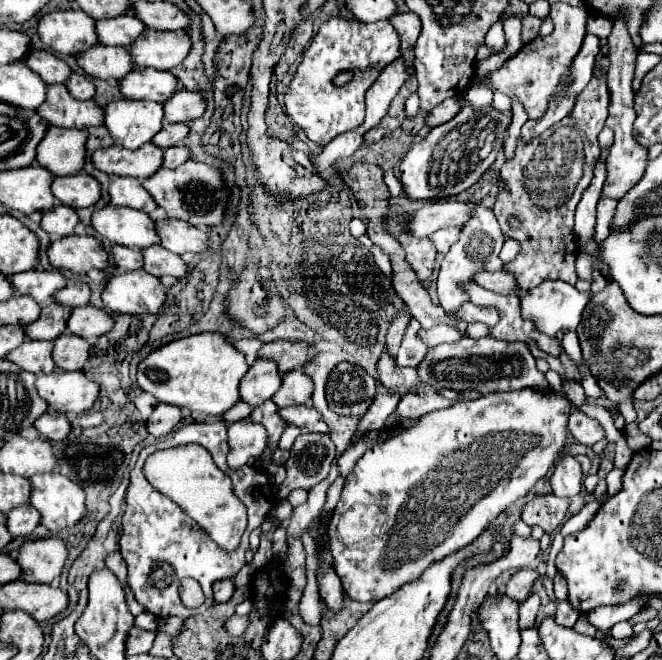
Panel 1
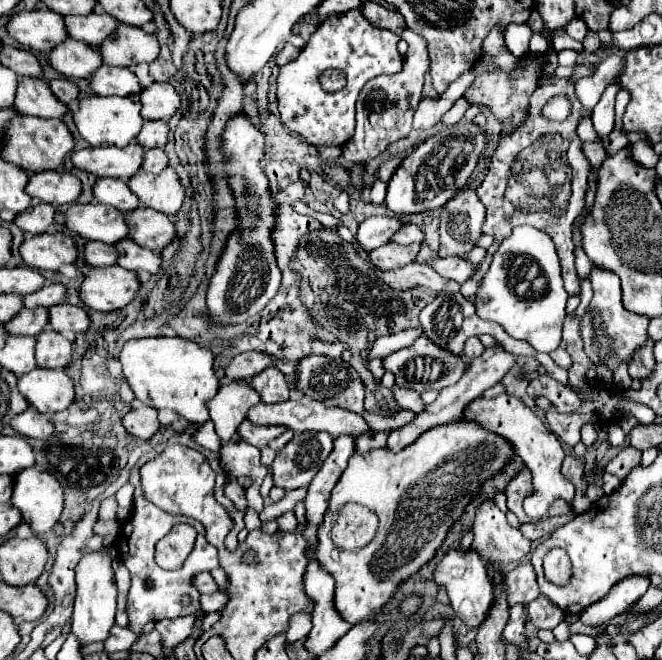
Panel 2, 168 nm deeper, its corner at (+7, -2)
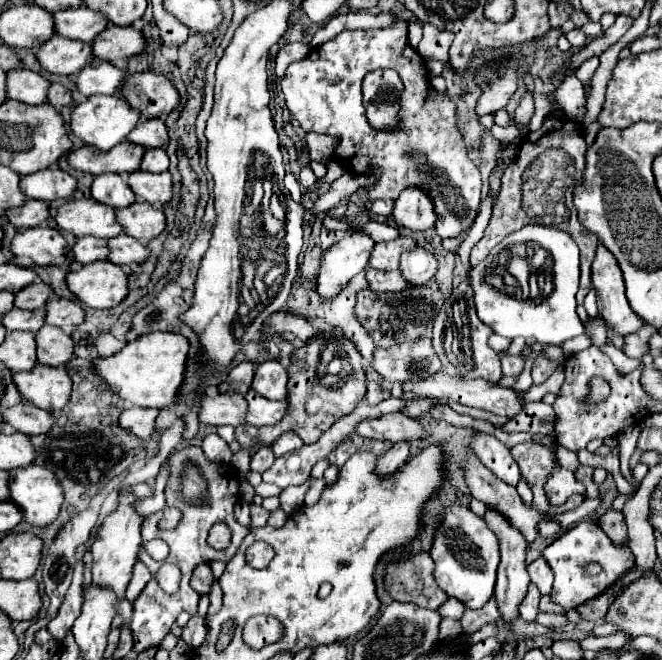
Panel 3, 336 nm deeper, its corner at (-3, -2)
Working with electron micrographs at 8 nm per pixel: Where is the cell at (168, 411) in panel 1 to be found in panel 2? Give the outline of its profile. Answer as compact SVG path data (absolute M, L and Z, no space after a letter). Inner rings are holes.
M142 405L138 409L130 409L122 417L122 423L132 437L140 437L140 439L150 439L160 427L158 411L152 407L146 407L146 405Z

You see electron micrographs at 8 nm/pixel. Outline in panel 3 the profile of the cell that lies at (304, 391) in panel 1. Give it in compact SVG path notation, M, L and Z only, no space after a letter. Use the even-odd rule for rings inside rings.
M266 361L256 367L252 389L266 399L288 397L288 373L278 361Z

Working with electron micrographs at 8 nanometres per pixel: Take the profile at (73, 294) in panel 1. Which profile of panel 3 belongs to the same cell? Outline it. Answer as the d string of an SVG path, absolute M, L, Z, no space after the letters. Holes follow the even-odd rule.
M32 283L30 287L24 287L22 291L16 293L16 301L14 305L20 307L20 309L28 309L28 311L34 311L34 309L44 309L50 295L52 295L52 287L48 283Z

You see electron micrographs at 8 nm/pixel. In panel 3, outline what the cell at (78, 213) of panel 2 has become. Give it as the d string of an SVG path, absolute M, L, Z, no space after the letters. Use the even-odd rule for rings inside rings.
M74 199L58 209L56 223L60 229L74 233L76 237L116 237L124 229L116 219L116 211L110 205L94 199Z

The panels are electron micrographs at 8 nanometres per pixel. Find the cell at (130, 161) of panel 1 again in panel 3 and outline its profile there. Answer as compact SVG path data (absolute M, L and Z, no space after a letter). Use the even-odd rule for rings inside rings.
M124 141L110 151L100 151L98 147L84 145L68 155L68 163L74 169L102 175L102 173L116 173L116 175L130 175L132 171L140 169L142 155L146 149L142 145Z

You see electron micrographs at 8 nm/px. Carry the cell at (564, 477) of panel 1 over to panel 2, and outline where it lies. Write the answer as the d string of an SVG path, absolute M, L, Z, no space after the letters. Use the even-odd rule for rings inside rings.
M500 393L492 399L478 397L478 399L470 401L464 409L464 415L468 415L472 421L484 425L488 431L504 437L512 445L514 453L526 463L526 467L530 467L530 471L532 471L532 495L528 495L524 499L524 511L528 513L528 517L534 521L544 518L547 515L548 507L556 499L564 499L572 505L576 489L560 473L560 467L564 461L562 445L560 445L558 437L536 417L536 413L532 409L528 409L520 399L516 399L508 393Z

